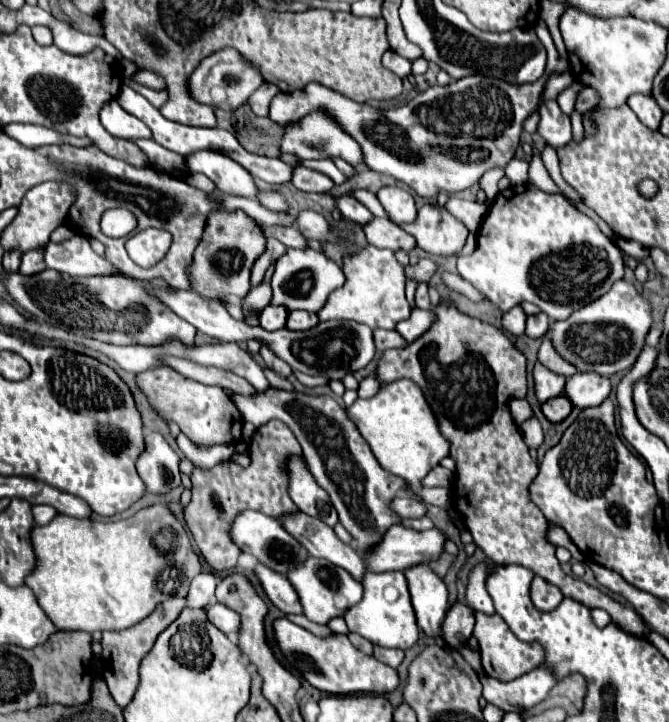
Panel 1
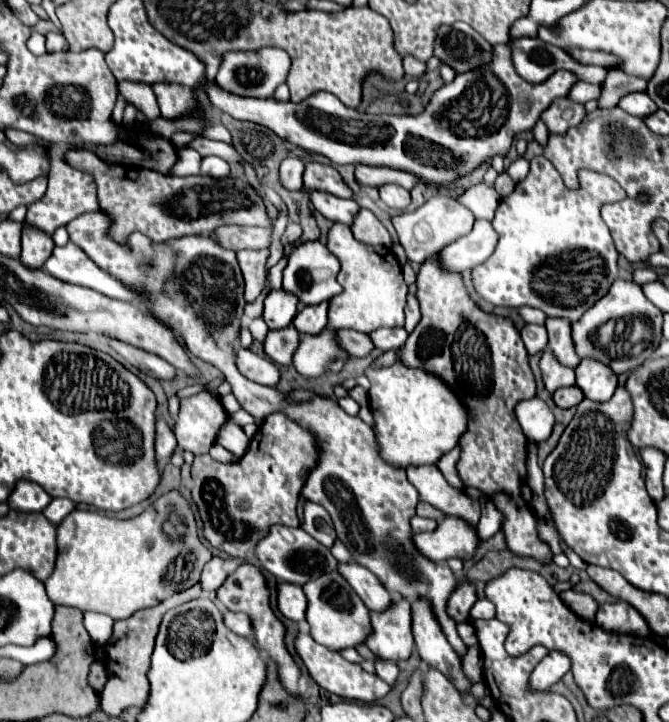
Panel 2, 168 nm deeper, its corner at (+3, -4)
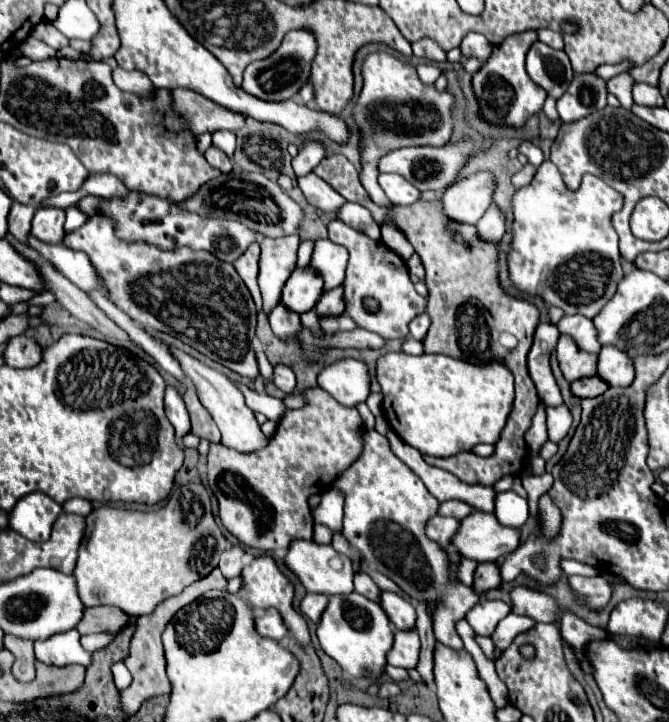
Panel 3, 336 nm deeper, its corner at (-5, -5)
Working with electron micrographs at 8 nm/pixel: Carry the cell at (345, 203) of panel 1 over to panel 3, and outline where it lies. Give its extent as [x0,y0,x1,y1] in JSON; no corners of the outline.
[297,174,347,214]

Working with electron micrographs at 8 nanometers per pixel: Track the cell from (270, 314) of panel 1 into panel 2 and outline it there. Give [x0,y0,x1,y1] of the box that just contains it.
[265,289,299,329]

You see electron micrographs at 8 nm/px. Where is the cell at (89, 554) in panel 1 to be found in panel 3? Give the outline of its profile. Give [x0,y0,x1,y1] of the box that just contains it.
[73,484,227,618]

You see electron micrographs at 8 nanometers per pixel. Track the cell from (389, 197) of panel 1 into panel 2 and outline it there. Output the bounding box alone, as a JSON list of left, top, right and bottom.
[379,185,411,209]

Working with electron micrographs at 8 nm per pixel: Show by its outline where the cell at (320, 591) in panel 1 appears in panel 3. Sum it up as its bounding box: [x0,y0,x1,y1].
[317,592,393,678]

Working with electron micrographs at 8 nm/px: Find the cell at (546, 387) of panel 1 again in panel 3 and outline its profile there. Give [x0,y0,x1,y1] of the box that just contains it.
[557,334,597,382]

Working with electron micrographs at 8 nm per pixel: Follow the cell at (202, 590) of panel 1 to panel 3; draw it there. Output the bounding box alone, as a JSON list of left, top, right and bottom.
[219,546,245,580]

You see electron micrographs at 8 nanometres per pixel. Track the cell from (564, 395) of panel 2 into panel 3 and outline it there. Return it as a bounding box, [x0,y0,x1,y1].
[571,376,609,398]

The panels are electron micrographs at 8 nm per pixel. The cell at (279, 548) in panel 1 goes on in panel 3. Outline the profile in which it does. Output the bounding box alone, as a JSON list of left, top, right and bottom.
[285,540,353,594]

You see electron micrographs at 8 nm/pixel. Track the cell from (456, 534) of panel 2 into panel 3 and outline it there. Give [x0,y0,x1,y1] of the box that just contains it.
[451,512,519,562]

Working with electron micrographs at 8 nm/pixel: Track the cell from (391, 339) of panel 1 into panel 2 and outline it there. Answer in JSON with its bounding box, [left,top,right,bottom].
[335,329,373,357]

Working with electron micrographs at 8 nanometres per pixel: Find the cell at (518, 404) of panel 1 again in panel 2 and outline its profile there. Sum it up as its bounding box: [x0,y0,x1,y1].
[515,397,555,443]

